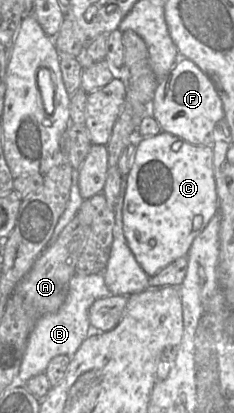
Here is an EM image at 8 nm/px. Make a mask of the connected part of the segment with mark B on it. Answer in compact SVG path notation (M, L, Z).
M102 273L75 274L69 282L69 291L65 302L54 313L41 316L31 331L17 377L18 384L26 383L33 377L45 373L51 360L65 355L72 358L83 341L89 336L89 308L98 299L113 296L110 294Z

